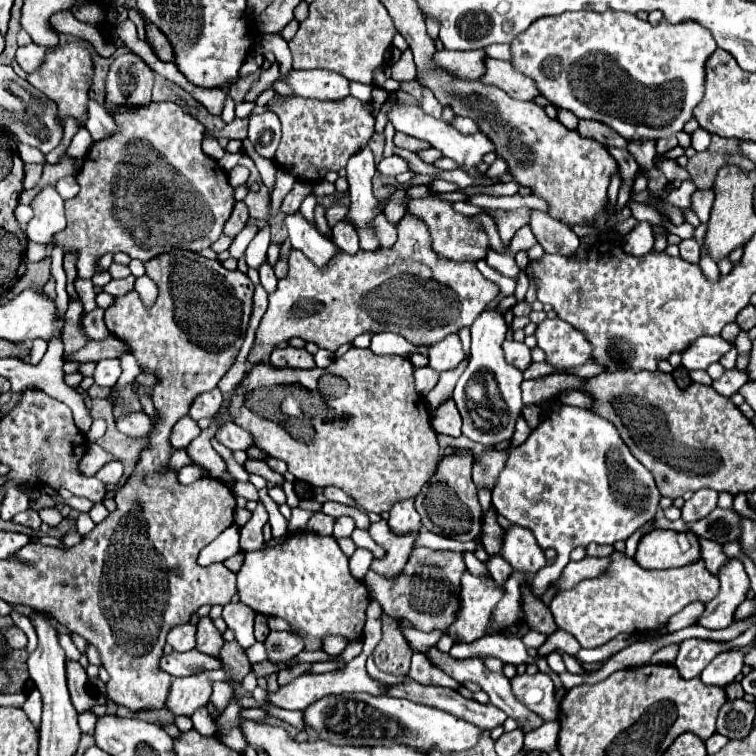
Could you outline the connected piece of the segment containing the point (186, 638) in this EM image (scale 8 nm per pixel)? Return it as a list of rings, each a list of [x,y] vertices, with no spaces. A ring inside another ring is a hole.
[[[179,625],[179,627],[173,627],[173,631],[169,631],[167,635],[167,643],[183,653],[183,651],[191,651],[195,647],[195,625]]]

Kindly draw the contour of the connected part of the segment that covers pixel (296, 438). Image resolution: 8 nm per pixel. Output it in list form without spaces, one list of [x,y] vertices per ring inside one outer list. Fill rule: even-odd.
[[[351,347],[343,357],[335,359],[325,369],[277,369],[271,367],[271,363],[259,363],[235,387],[229,399],[229,417],[253,435],[255,447],[265,451],[269,457],[285,461],[289,473],[297,479],[315,487],[335,485],[343,489],[361,509],[383,513],[389,511],[399,499],[415,497],[429,481],[441,459],[439,443],[431,427],[431,411],[415,391],[413,371],[415,367],[411,361],[401,355],[381,357],[371,349],[357,347]],[[279,385],[297,385],[307,389],[313,395],[311,405],[301,401],[297,395],[291,395],[291,391],[287,391],[287,397],[285,391],[281,395],[261,395],[261,389]]]

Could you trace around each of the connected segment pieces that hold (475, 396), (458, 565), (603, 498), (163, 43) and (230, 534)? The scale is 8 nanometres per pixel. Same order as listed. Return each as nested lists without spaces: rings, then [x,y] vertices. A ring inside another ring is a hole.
[[[499,305],[485,309],[471,327],[471,361],[455,385],[453,399],[463,417],[463,435],[481,445],[497,445],[513,437],[515,417],[519,417],[523,375],[513,365],[505,363],[501,343],[505,341],[507,323]]]
[[[417,547],[413,549],[405,565],[405,571],[399,575],[397,581],[385,581],[371,569],[363,581],[371,593],[371,599],[379,601],[387,615],[391,615],[393,619],[405,617],[419,631],[433,631],[433,629],[445,629],[453,623],[453,615],[457,615],[463,571],[465,571],[465,561],[461,553]]]
[[[559,405],[559,411],[549,411],[545,419],[539,423],[539,427],[531,431],[527,441],[511,449],[507,467],[499,475],[493,489],[493,505],[503,517],[507,517],[513,525],[529,527],[543,549],[553,547],[557,551],[555,565],[547,565],[541,571],[537,571],[535,577],[531,577],[535,595],[541,595],[549,587],[549,583],[553,583],[561,575],[563,567],[567,565],[569,553],[575,547],[587,547],[589,543],[613,545],[615,541],[625,541],[643,523],[653,519],[653,515],[657,513],[659,499],[661,495],[655,487],[653,475],[633,457],[633,453],[621,439],[617,427],[613,427],[613,423],[601,419],[589,409],[571,405]],[[619,477],[631,477],[633,483],[637,487],[645,487],[645,491],[615,489]]]
[[[145,21],[145,31],[147,31],[149,43],[151,43],[155,55],[157,55],[161,61],[171,61],[171,59],[173,59],[173,47],[171,47],[171,43],[165,39],[165,35],[163,35],[155,25],[151,25],[149,21]]]
[[[231,525],[225,529],[213,543],[209,543],[201,553],[199,553],[199,565],[211,565],[215,561],[225,561],[241,551],[239,547],[239,527]]]

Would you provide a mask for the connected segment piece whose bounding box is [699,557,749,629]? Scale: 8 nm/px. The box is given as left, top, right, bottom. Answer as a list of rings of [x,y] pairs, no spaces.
[[[735,557],[727,559],[727,563],[719,569],[721,591],[719,595],[705,605],[705,613],[699,619],[699,625],[707,629],[725,629],[733,623],[735,609],[745,601],[749,591],[749,577],[743,563]]]

